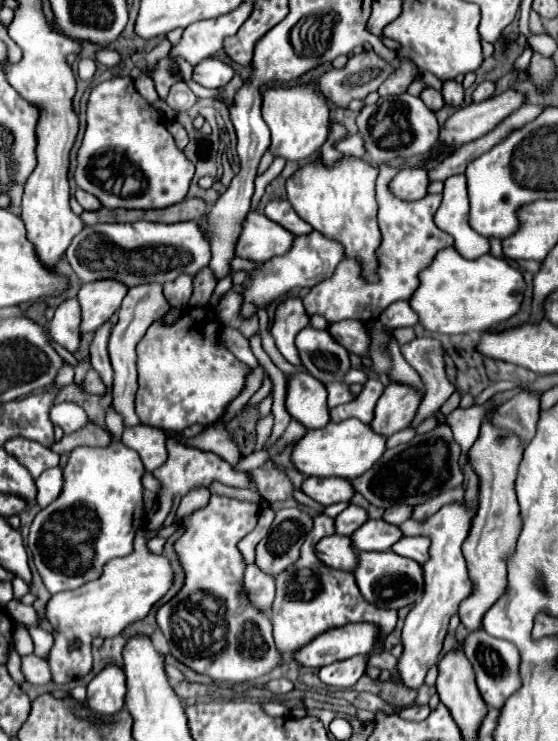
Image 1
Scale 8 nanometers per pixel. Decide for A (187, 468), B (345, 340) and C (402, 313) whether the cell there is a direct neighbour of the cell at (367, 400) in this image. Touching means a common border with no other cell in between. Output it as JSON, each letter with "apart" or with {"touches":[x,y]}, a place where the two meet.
{"A":"apart","B":"apart","C":"apart"}

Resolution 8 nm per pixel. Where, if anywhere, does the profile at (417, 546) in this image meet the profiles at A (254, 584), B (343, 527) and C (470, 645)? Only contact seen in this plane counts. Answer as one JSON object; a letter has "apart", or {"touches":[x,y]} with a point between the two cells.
{"A":"apart","B":"apart","C":"apart"}

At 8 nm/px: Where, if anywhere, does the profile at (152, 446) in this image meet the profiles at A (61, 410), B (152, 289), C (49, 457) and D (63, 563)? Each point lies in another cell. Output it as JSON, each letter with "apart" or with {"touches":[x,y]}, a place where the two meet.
{"A":"apart","B":{"touches":[134,426]},"C":"apart","D":{"touches":[137,453]}}

